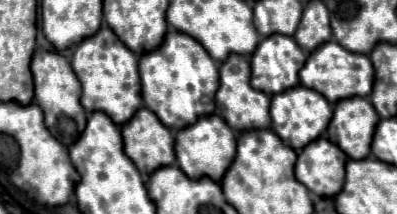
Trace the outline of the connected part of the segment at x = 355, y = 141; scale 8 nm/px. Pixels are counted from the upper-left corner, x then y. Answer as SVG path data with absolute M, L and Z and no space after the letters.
M351 97L337 103L327 129L327 139L337 143L351 159L365 159L371 153L371 139L379 115L365 97Z

